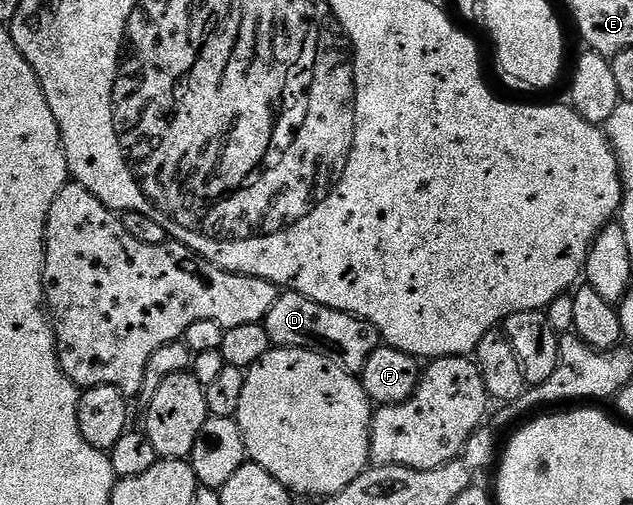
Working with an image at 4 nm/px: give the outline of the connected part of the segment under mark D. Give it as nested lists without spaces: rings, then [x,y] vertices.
[[[293,292],[279,293],[264,325],[275,347],[291,346],[301,350],[314,350],[340,364],[344,372],[355,376],[361,375],[364,364],[368,364],[368,356],[372,356],[372,352],[376,352],[380,345],[378,329],[364,319],[333,310],[324,304],[316,304],[316,300],[308,300],[308,296]]]

